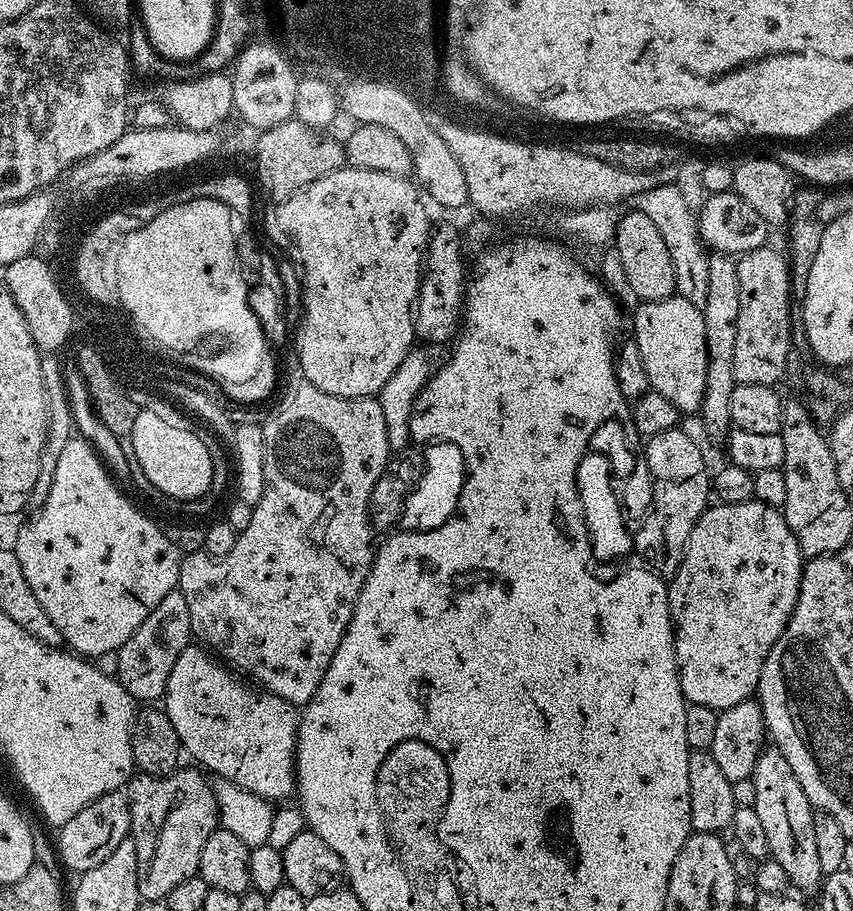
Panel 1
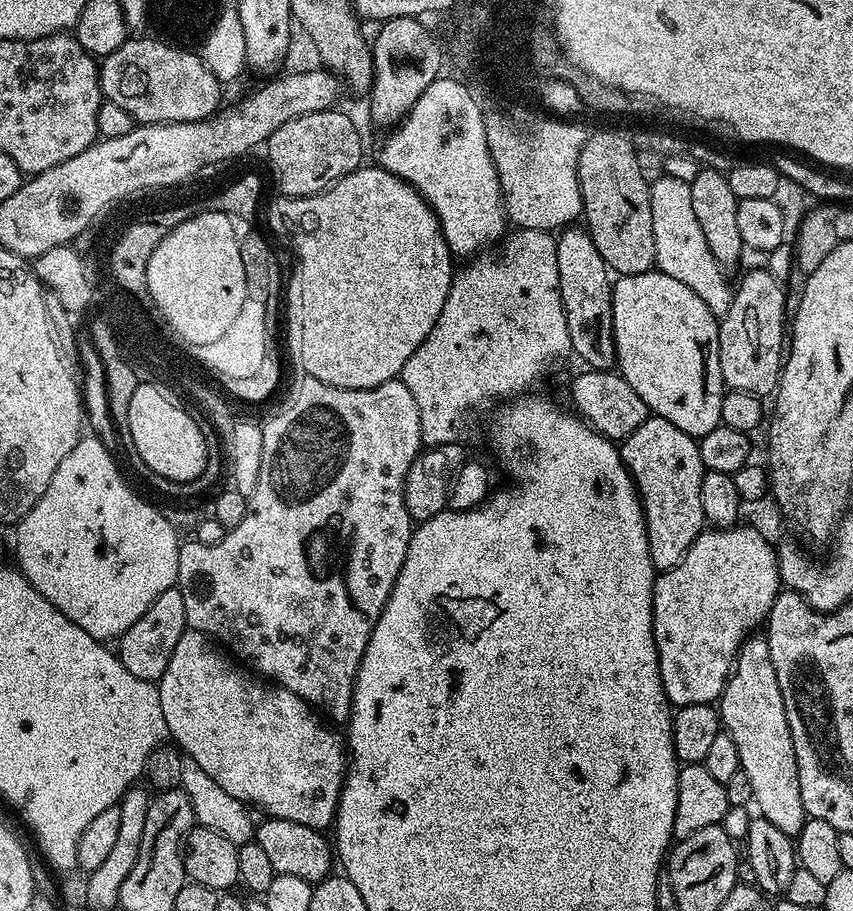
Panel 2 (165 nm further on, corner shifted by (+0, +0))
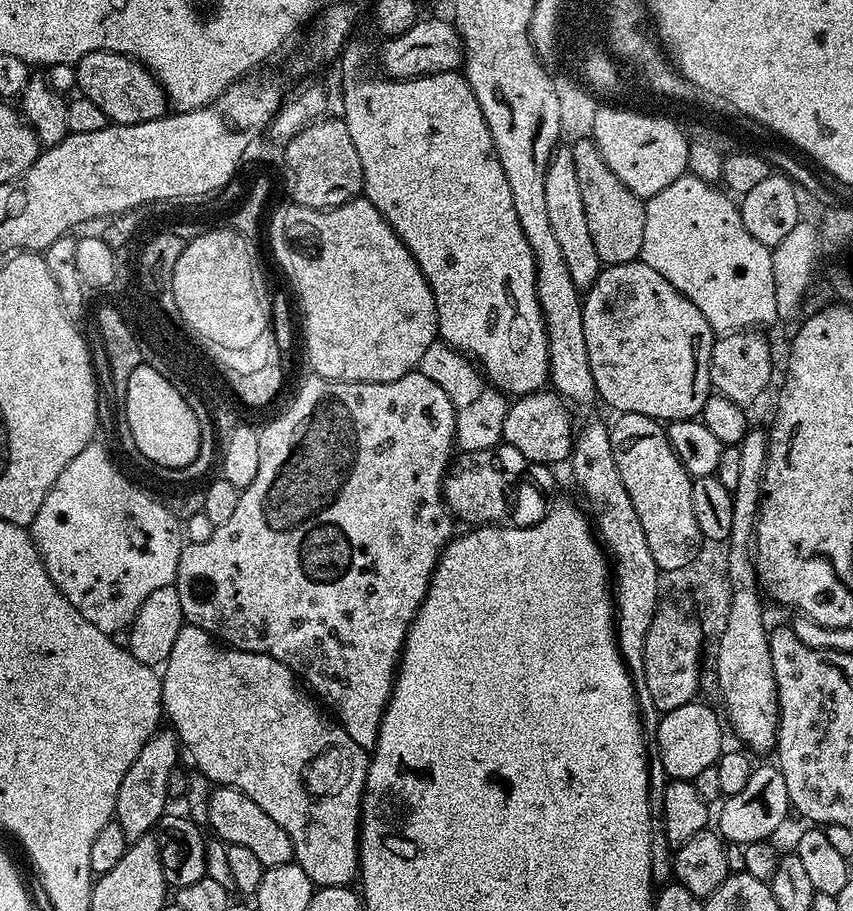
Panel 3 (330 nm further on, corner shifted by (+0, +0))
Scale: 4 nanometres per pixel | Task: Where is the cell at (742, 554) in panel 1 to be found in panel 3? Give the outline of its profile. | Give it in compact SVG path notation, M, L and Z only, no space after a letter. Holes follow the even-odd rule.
M666 603L656 610L656 616L650 624L645 638L645 674L646 685L650 688L650 696L661 714L674 710L683 704L691 704L697 699L696 691L700 688L700 647L706 642L700 623L693 616L687 616L676 604Z

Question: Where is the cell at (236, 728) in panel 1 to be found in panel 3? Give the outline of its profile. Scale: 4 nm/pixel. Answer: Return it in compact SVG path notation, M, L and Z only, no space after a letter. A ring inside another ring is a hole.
M185 623L184 628L178 630L178 638L174 641L174 650L170 650L167 664L163 665L160 698L163 715L167 723L168 720L172 723L169 724L171 731L175 732L183 751L187 755L188 752L192 755L192 760L196 763L195 771L213 785L231 786L242 794L246 794L246 798L254 798L254 802L258 802L258 806L262 806L262 810L266 810L266 814L270 814L270 818L274 818L274 822L278 822L278 826L282 826L282 830L290 834L290 842L294 846L295 863L299 864L302 870L306 870L306 874L316 888L329 888L330 886L343 888L351 885L352 879L357 879L360 867L360 807L364 801L364 783L370 756L365 748L358 746L358 742L354 742L354 738L350 738L350 734L346 734L346 730L340 727L335 719L325 715L321 705L305 691L301 681L287 666L266 654L240 652L237 648L227 647L217 642L206 630Z

